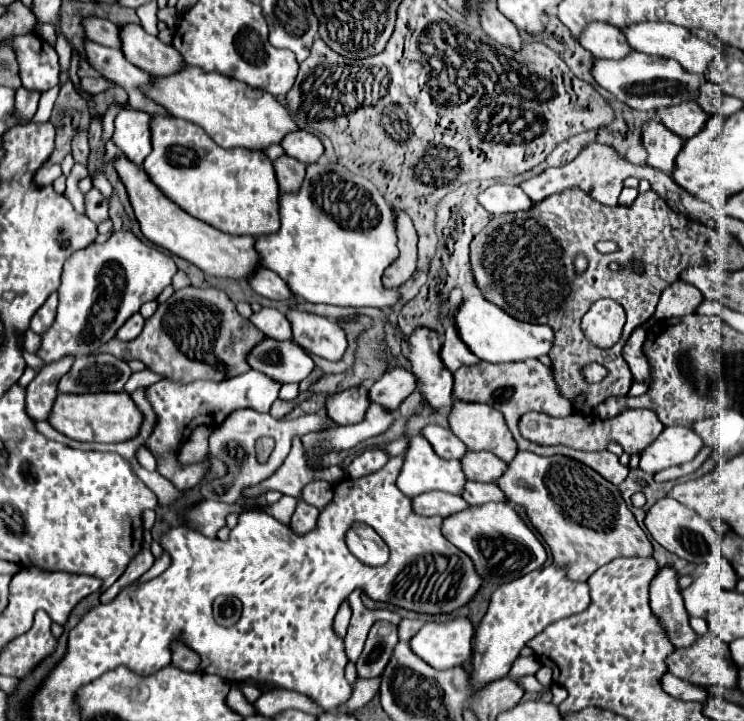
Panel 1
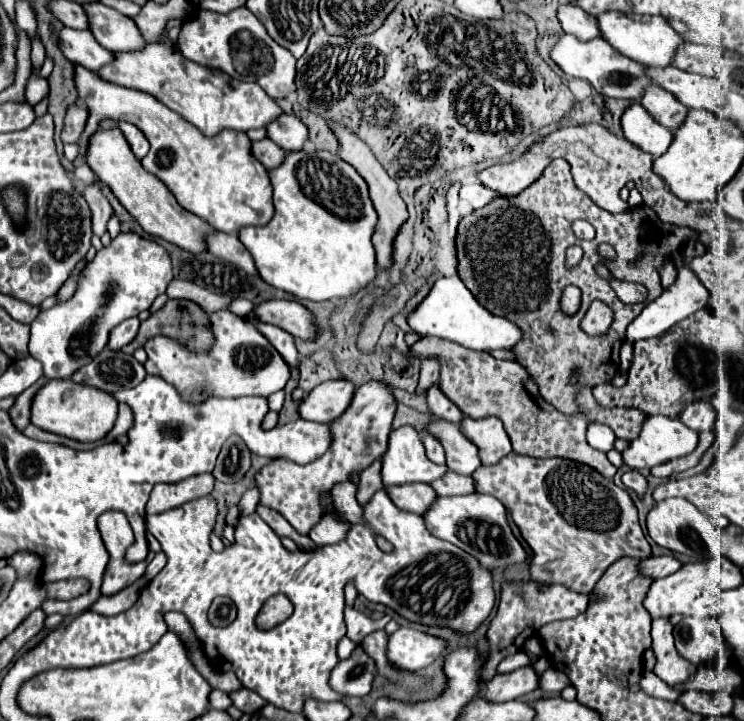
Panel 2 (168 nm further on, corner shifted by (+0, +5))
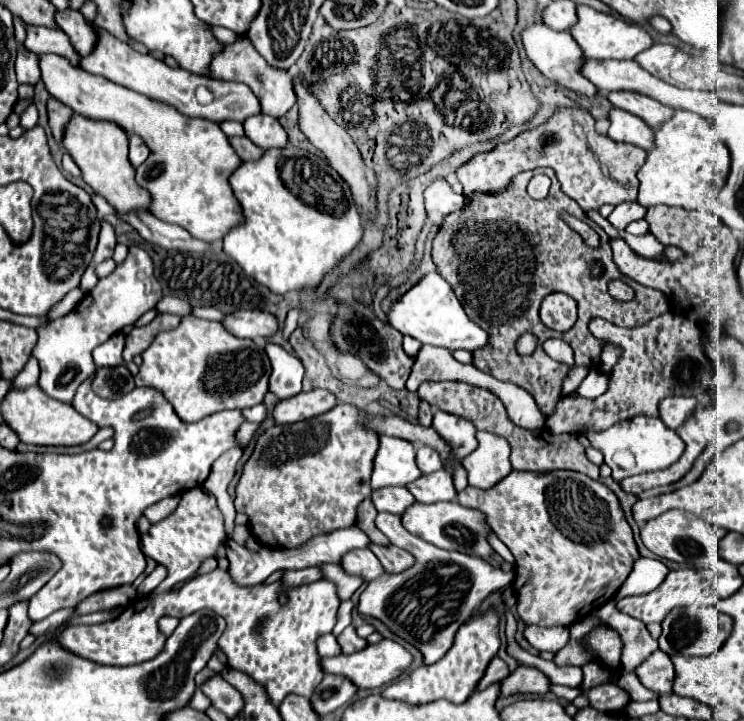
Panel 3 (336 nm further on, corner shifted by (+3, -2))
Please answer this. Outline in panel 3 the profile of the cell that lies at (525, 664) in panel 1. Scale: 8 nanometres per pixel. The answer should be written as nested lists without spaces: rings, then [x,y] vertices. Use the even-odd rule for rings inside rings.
[[[494,657],[494,659],[490,661],[490,665],[488,665],[488,669],[486,669],[486,673],[484,673],[478,689],[486,689],[488,685],[492,685],[492,683],[496,683],[496,681],[502,681],[508,673],[510,673],[508,665],[506,665],[500,657]]]

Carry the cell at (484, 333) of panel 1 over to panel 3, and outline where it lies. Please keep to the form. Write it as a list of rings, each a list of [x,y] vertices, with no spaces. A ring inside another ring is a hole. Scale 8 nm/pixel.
[[[440,273],[424,275],[418,285],[414,285],[406,295],[402,295],[394,303],[392,311],[388,313],[388,321],[402,335],[410,335],[410,337],[418,339],[420,343],[444,347],[448,351],[466,349],[472,353],[472,351],[488,345],[488,333],[482,327],[478,327],[476,323],[472,323],[472,319],[468,319],[464,307],[456,299],[452,287],[448,285],[446,279],[440,277]]]

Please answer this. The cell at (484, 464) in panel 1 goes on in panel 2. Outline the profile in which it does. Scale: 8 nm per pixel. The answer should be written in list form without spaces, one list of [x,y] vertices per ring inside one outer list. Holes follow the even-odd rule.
[[[433,418],[425,426],[425,430],[443,444],[449,470],[471,476],[481,466],[481,460],[477,456],[477,446],[461,432],[459,424]]]

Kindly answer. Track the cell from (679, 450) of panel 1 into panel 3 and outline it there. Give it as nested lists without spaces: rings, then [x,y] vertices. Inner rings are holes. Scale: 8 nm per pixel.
[[[644,415],[626,419],[624,423],[616,423],[606,431],[588,435],[588,439],[592,447],[604,453],[604,461],[612,467],[612,477],[616,481],[622,481],[624,477],[640,475],[640,473],[648,473],[648,471],[666,469],[672,463],[676,463],[684,453],[684,441],[676,431],[668,429],[660,419],[644,417]]]

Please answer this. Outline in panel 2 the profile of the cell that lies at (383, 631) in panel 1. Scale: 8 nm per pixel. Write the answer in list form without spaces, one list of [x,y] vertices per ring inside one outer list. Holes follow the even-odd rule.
[[[357,646],[347,660],[339,660],[333,668],[329,684],[341,696],[365,696],[371,690],[373,676],[375,662]]]

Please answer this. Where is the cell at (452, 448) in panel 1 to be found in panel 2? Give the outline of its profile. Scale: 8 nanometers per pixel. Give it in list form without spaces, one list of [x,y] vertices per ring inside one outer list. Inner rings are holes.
[[[423,434],[423,446],[427,452],[427,458],[435,464],[445,464],[445,452],[443,446],[439,444],[439,440],[431,438],[431,434]]]

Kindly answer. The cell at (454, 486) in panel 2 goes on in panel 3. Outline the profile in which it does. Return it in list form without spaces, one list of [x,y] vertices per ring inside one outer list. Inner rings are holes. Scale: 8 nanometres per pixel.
[[[446,469],[420,477],[416,483],[408,485],[408,491],[420,503],[438,503],[438,501],[454,501],[456,499],[454,481]]]

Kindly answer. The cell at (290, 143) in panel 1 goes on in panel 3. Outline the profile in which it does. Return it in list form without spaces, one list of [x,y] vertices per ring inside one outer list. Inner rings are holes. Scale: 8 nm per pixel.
[[[264,113],[246,119],[244,131],[246,131],[246,137],[262,149],[274,149],[274,147],[282,149],[288,145],[288,133],[280,125],[280,121]]]

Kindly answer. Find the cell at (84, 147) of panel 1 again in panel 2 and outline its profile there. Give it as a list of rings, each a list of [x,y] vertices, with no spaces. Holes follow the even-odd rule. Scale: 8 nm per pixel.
[[[71,104],[67,108],[65,124],[63,124],[63,132],[61,132],[63,144],[77,142],[77,138],[81,136],[83,128],[85,128],[85,122],[87,122],[87,110],[83,106],[79,106],[79,104]]]

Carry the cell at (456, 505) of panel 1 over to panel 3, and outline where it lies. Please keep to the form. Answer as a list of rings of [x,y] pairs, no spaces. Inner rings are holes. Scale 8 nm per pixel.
[[[382,487],[372,491],[372,501],[378,511],[402,515],[416,499],[412,499],[412,493],[406,491],[406,487]]]

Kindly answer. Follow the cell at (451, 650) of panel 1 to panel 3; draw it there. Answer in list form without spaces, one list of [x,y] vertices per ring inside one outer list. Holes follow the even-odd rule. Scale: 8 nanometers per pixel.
[[[382,639],[376,645],[368,645],[362,651],[356,651],[352,655],[338,655],[338,657],[326,657],[322,659],[322,669],[326,673],[336,673],[336,675],[344,675],[348,677],[356,687],[360,689],[374,689],[386,683],[392,683],[394,679],[398,679],[412,663],[412,653],[402,647],[400,643],[392,641],[392,639]]]

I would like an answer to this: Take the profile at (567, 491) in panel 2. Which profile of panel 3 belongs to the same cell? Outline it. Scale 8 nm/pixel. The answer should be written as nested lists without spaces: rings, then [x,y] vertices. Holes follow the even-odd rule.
[[[510,471],[490,489],[476,489],[468,485],[458,493],[458,503],[486,513],[496,537],[516,557],[516,577],[512,589],[518,599],[518,615],[524,623],[540,627],[566,627],[576,619],[590,615],[598,605],[616,595],[618,587],[630,575],[634,561],[640,557],[618,497],[600,481],[594,481],[578,471]]]

